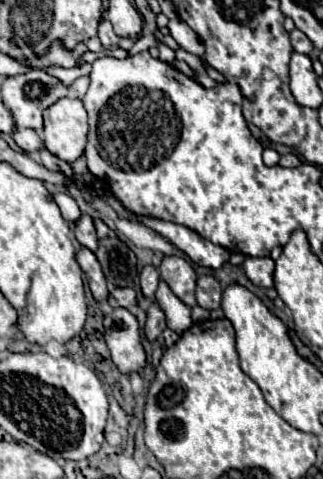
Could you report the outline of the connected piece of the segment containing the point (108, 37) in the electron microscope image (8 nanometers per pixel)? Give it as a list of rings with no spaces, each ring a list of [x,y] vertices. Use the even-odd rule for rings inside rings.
[[[108,19],[100,21],[98,37],[100,37],[100,41],[102,41],[102,45],[104,45],[106,49],[116,47],[116,45],[118,45],[118,41],[120,41],[120,37],[114,33],[114,29],[112,29],[112,25],[110,25],[110,21],[108,21]]]

